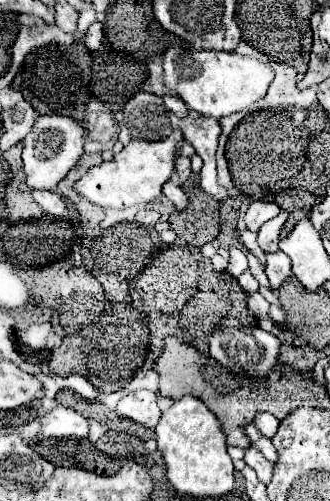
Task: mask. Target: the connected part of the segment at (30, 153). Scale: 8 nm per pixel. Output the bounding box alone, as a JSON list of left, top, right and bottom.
[24,115,84,189]

